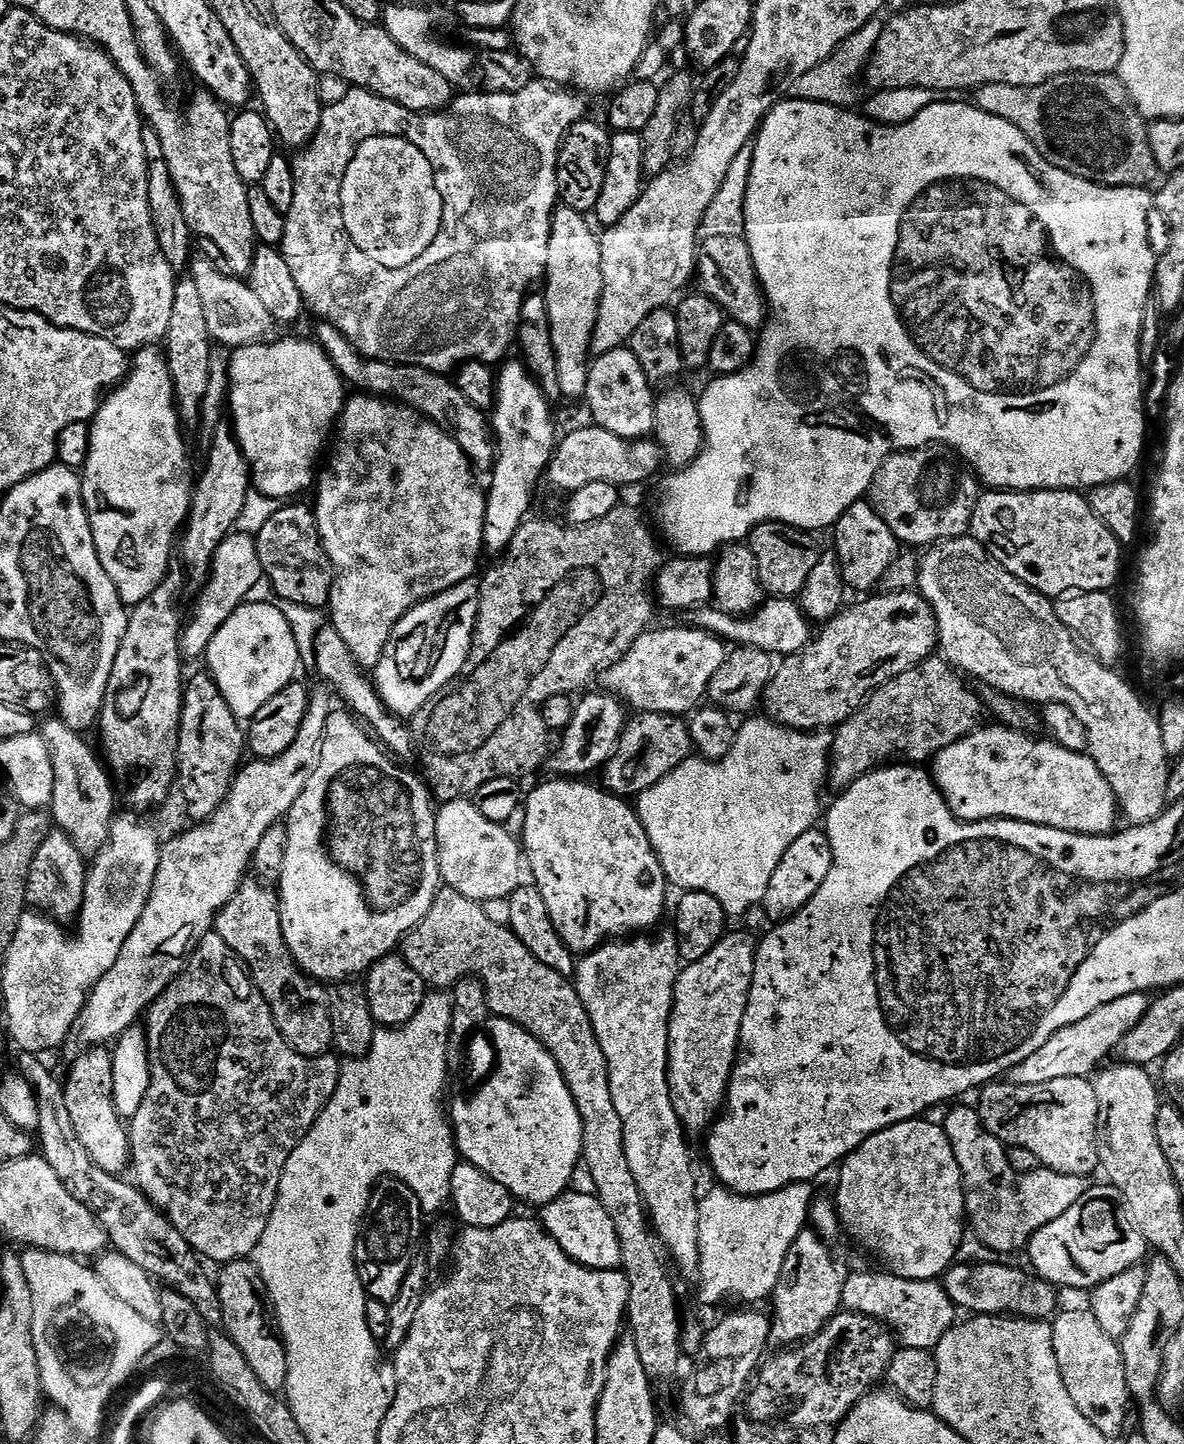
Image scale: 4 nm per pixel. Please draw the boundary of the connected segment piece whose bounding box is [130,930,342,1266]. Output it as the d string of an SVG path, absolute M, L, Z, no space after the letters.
M214 930L204 935L200 945L189 956L183 972L148 1009L147 1020L150 1090L146 1090L146 1102L142 1102L142 1110L138 1110L138 1114L130 1121L131 1167L134 1172L136 1168L135 1183L140 1191L146 1193L153 1204L167 1216L170 1223L178 1230L178 1234L182 1234L182 1238L186 1238L188 1245L205 1261L217 1260L217 1265L223 1266L232 1260L251 1257L256 1247L260 1245L260 1239L266 1230L266 1222L270 1222L270 1214L278 1198L286 1162L290 1162L290 1154L294 1154L294 1150L304 1140L306 1133L315 1126L320 1112L330 1102L338 1086L341 1061L332 1054L303 1056L284 1041L274 1022L272 1008L266 1002L266 998L262 998L262 994L256 989L256 983L252 980L248 969L241 964L234 950L230 950L230 946L226 946L226 942L222 942L222 938Z

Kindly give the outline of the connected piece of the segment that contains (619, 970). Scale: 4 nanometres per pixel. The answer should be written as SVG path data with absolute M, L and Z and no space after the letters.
M640 934L635 938L606 943L587 953L576 965L574 983L576 993L582 998L582 1006L586 1006L586 1014L590 1014L594 1034L598 1034L602 1054L606 1054L610 1070L610 1094L614 1094L614 1107L622 1117L626 1162L630 1162L634 1182L638 1182L638 1190L642 1190L651 1227L664 1244L671 1263L680 1267L682 1275L695 1277L700 1270L700 1200L696 1196L696 1172L692 1169L692 1156L684 1141L686 1133L674 1110L668 1081L670 1016L682 961L680 951L676 949L675 935L656 936L653 940L648 938Z

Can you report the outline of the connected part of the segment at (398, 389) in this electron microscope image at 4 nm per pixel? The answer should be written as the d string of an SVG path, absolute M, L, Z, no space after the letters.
M320 322L317 325L315 343L319 344L321 350L330 358L332 365L351 387L353 384L361 393L407 406L423 416L425 420L447 426L462 446L462 450L473 461L493 459L494 444L490 439L490 420L485 409L474 406L474 402L470 402L470 398L462 394L460 387L453 381L452 384L448 381L449 377L445 373L431 372L430 369L422 366L391 364L366 358L333 324Z

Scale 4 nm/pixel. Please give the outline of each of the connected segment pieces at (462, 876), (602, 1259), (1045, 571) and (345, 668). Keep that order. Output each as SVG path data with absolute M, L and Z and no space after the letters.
M471 799L449 800L439 805L436 812L436 845L438 846L438 866L441 881L447 887L458 890L462 898L485 901L492 899L507 900L522 886L522 844L508 833L509 829L502 824L490 822L482 815L482 810Z
M566 1191L554 1202L543 1205L539 1212L538 1220L543 1224L545 1232L551 1234L554 1242L558 1242L558 1246L562 1246L562 1250L566 1250L566 1254L574 1262L607 1272L623 1265L618 1230L614 1228L614 1222L610 1219L610 1214L606 1214L602 1202L591 1191Z
M1046 488L1031 492L988 490L976 503L970 535L1014 578L1043 596L1055 598L1067 592L1108 592L1120 576L1122 545L1094 514L1087 495L1067 488Z
M326 624L316 632L312 664L316 666L319 676L327 683L325 685L335 693L337 699L339 701L341 699L345 703L343 705L352 715L359 718L371 729L375 739L393 757L401 758L400 756L411 757L413 755L411 727L403 719L393 716L384 707L384 703L380 701L380 693L376 690L373 677L352 658L346 642L342 641L341 635L331 624Z

